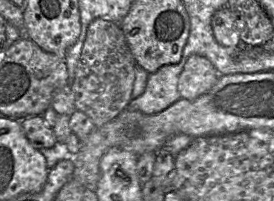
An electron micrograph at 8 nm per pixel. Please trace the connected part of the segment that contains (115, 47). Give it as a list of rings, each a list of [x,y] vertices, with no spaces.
[[[102,18],[93,20],[86,33],[75,77],[71,84],[69,84],[75,96],[76,110],[82,111],[89,116],[96,127],[100,127],[113,120],[127,108],[129,102],[132,100],[136,66],[136,61],[119,24]]]

